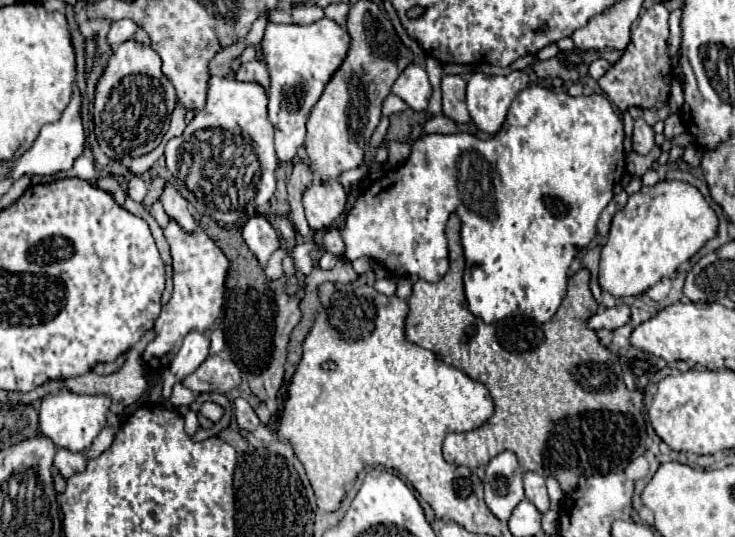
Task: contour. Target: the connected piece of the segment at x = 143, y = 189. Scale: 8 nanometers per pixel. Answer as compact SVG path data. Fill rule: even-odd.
M134 176L134 178L128 180L128 196L130 196L132 200L142 202L144 196L146 196L146 192L148 192L148 186L146 186L146 182L144 182L142 178Z

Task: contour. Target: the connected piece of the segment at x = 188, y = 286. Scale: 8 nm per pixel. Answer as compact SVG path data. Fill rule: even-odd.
M170 220L168 226L164 228L164 236L168 240L170 252L172 252L172 280L174 280L174 292L172 298L166 306L162 306L162 314L154 322L154 332L156 338L146 346L144 350L144 362L150 368L166 368L176 352L180 350L182 338L190 330L204 332L212 328L216 318L220 316L224 308L224 292L226 292L226 278L228 278L228 258L204 234L204 230L196 230L196 234L188 234L182 226L178 226L176 220Z

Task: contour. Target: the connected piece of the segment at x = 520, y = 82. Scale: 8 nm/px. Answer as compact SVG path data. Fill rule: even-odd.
M474 72L466 80L466 104L472 122L488 134L500 130L508 106L530 84L526 72L510 72L508 76L486 76L484 72Z

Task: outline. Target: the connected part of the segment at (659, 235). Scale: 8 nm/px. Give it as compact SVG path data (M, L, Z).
M678 180L642 186L612 220L608 240L602 248L598 282L602 290L616 298L644 294L662 278L672 276L680 264L690 260L716 232L718 216L698 188Z

